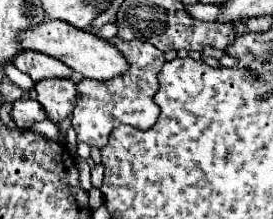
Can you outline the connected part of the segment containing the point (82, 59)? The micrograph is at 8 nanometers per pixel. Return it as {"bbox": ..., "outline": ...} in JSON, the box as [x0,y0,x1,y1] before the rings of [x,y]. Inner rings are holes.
{"bbox":[21,20,129,80],"outline":[[[47,20],[47,22],[39,24],[37,28],[23,32],[21,34],[21,48],[23,50],[39,50],[43,54],[49,54],[49,56],[61,60],[71,70],[75,70],[79,74],[79,78],[109,80],[109,78],[123,74],[129,68],[127,58],[119,52],[119,48],[115,48],[113,42],[109,42],[101,36],[95,36],[87,30],[79,30],[79,28],[75,28],[67,22],[61,22],[61,20]]]}

